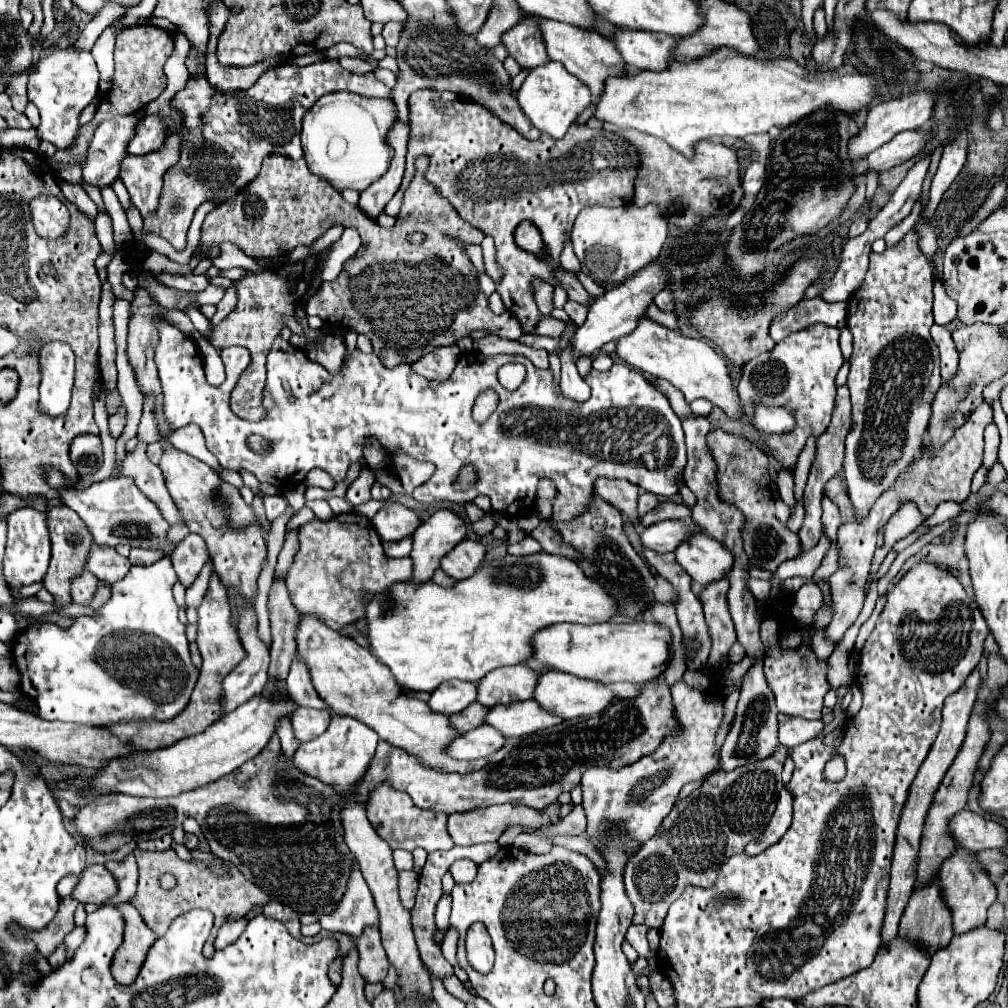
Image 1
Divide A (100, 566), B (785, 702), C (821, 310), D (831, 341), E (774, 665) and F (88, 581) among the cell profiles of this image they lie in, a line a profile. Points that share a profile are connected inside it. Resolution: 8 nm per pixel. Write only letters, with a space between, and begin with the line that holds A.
A
B E
C
D
F

